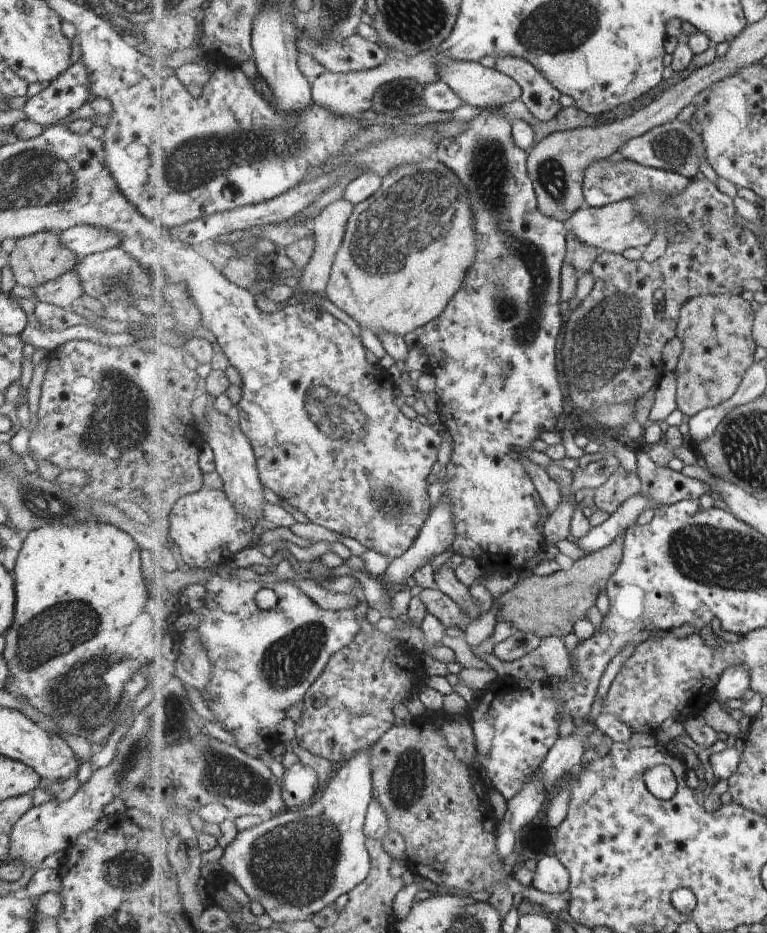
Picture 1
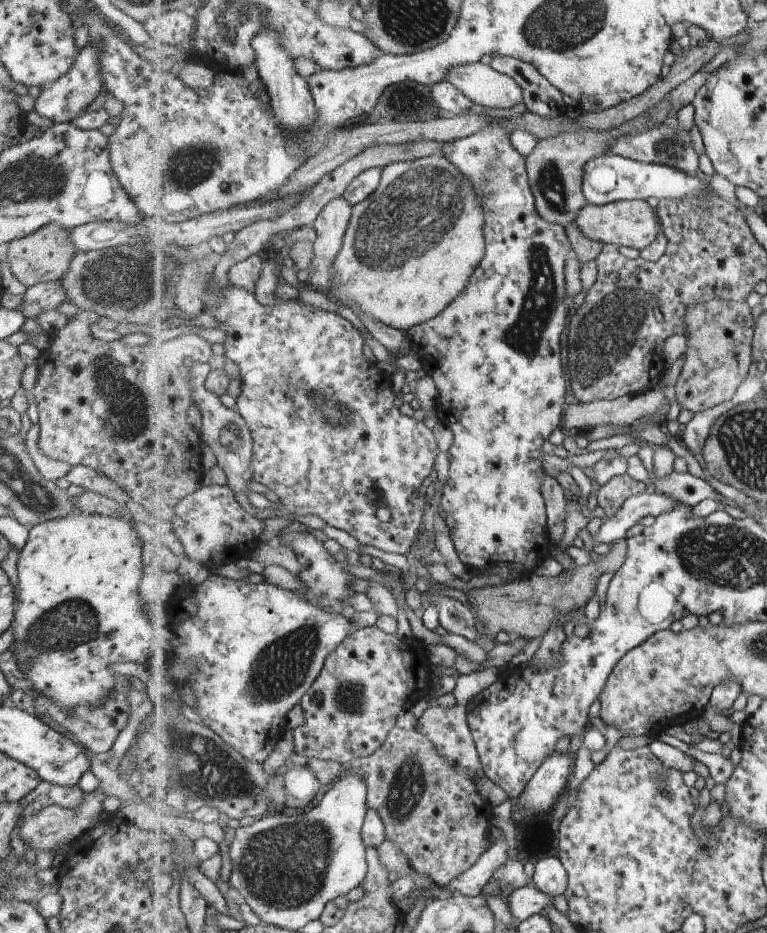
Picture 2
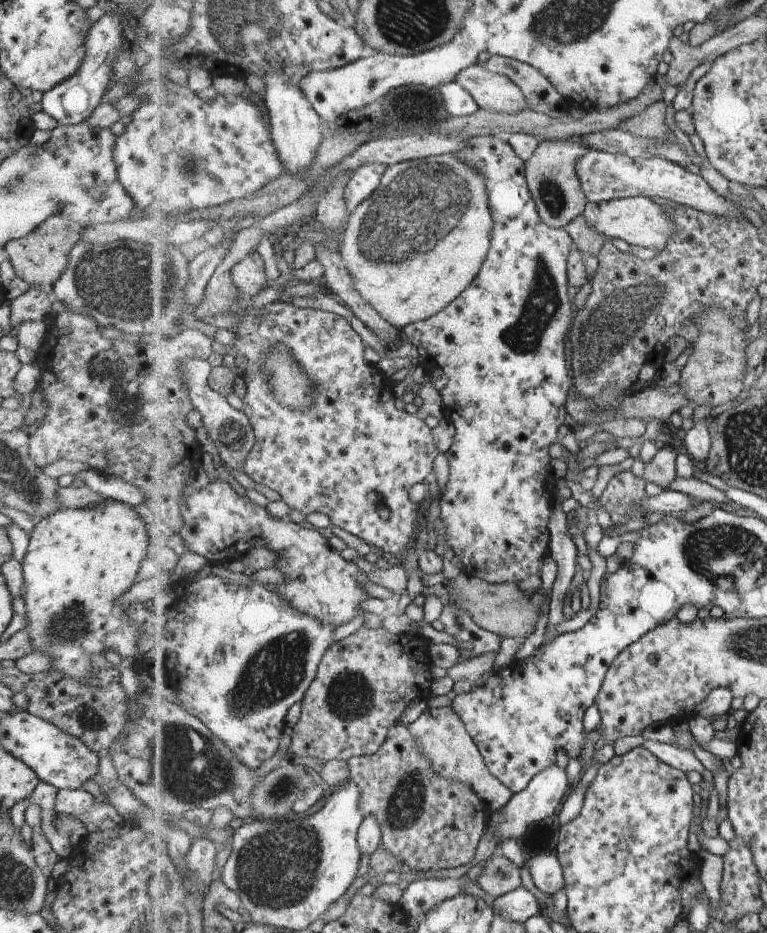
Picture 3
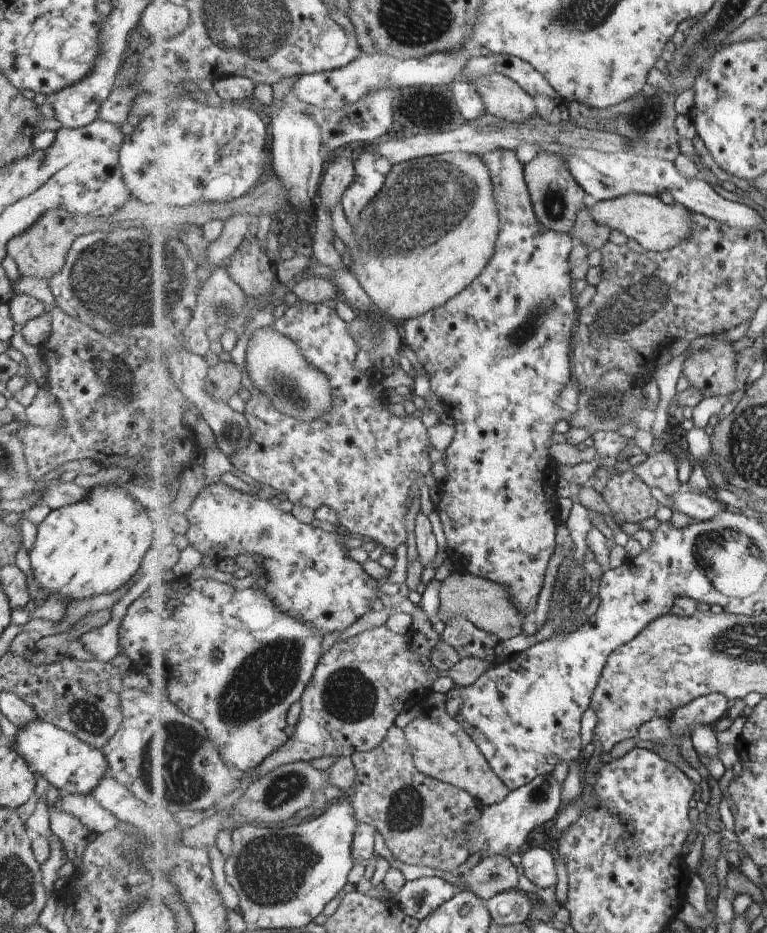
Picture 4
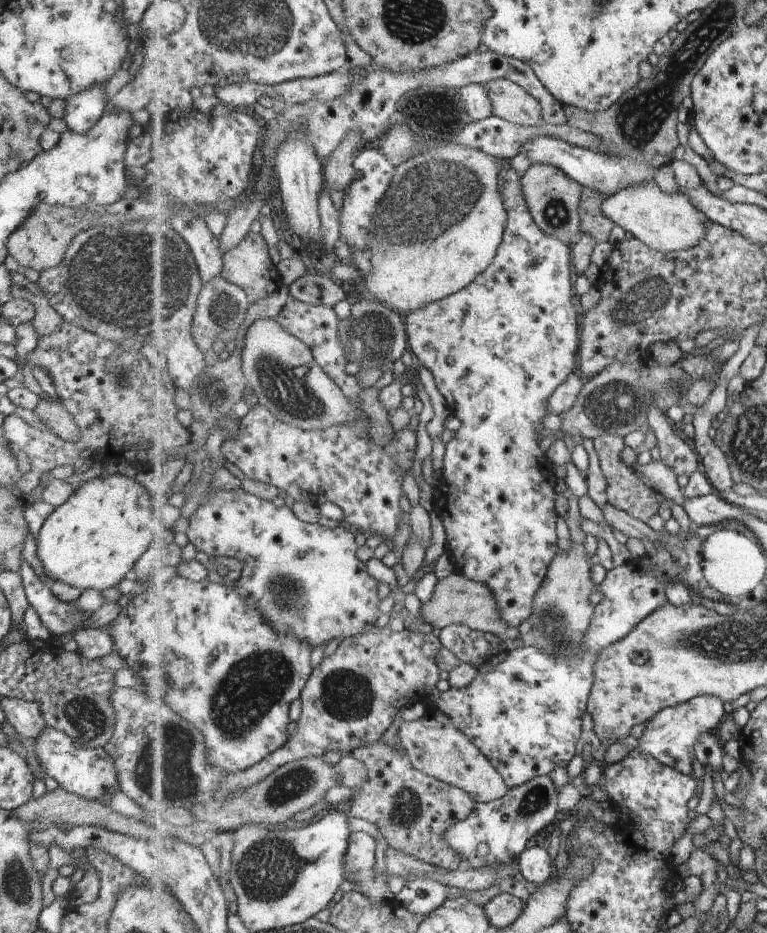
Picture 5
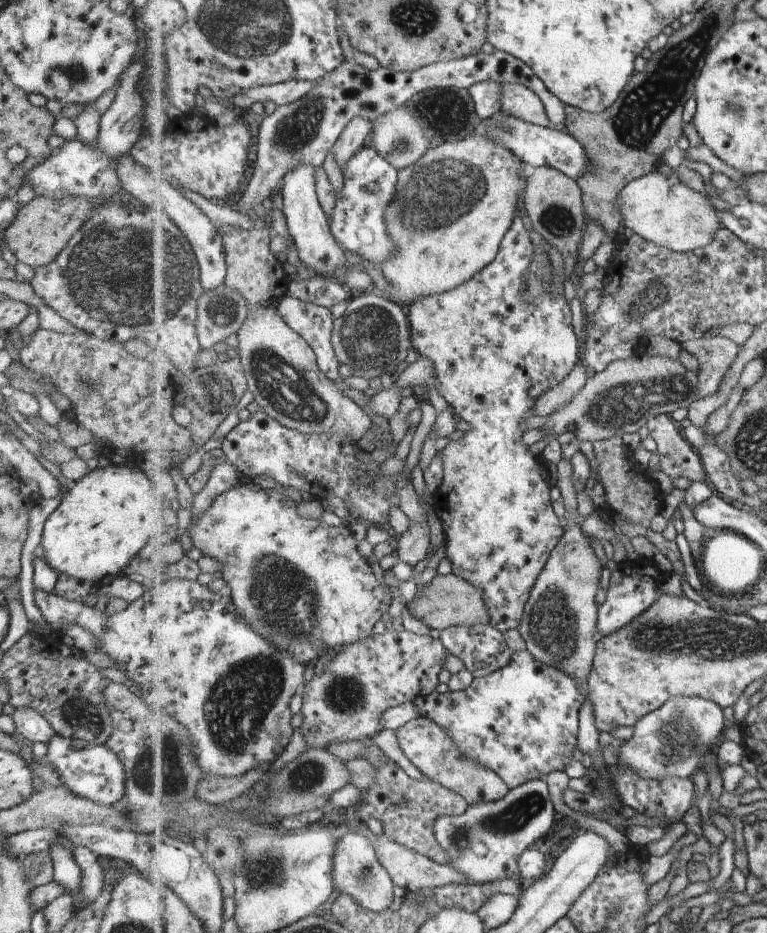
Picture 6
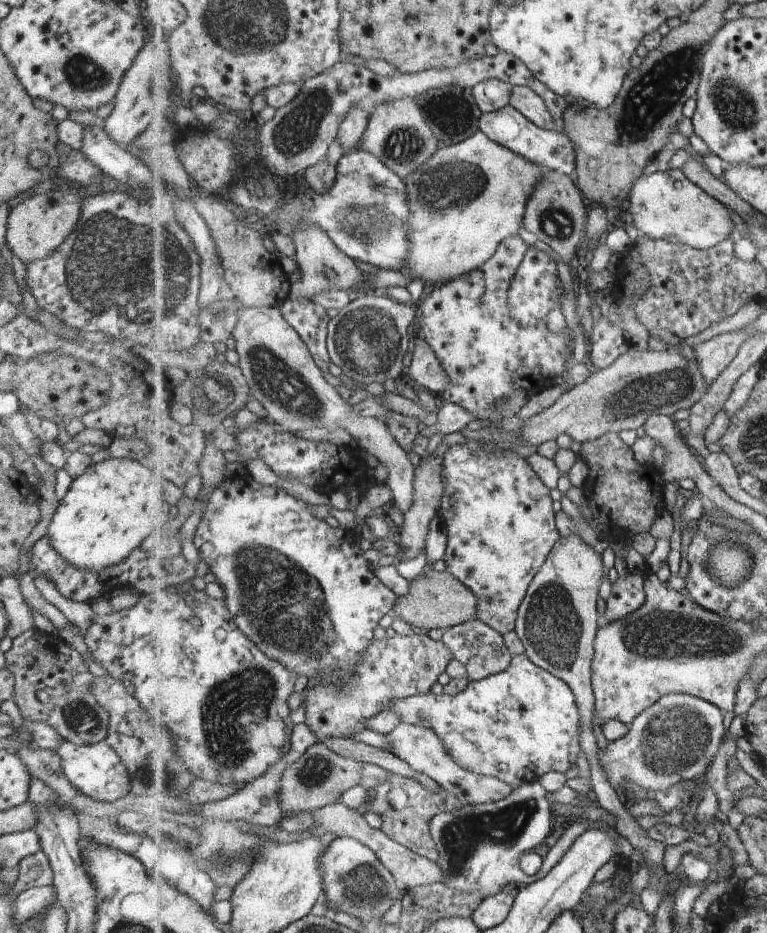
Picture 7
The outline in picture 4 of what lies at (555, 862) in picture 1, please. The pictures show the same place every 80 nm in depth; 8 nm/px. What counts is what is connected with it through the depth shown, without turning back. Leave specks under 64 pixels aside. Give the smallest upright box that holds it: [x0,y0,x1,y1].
[521,848,559,888]

